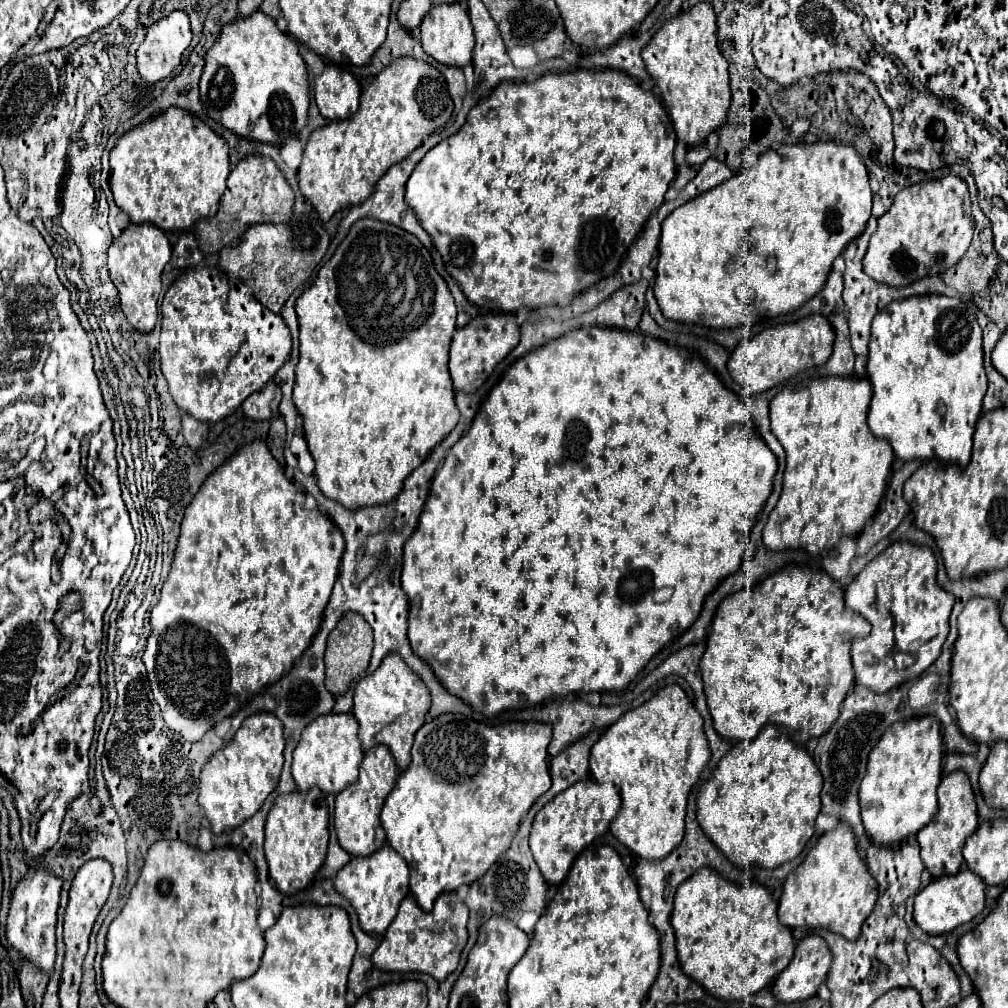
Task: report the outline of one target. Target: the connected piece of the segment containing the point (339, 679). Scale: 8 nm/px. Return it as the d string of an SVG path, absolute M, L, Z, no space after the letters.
M346 613L338 621L334 631L328 635L328 647L326 647L326 655L324 655L326 687L328 687L328 691L334 697L344 695L348 691L350 683L354 679L358 679L368 669L370 655L372 655L372 629L370 629L370 625L364 621L362 615Z

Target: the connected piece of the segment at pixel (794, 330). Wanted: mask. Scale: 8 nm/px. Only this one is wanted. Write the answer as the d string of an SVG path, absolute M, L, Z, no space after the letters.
M810 315L796 323L776 325L752 339L744 339L730 355L730 375L752 393L764 393L790 379L798 371L824 365L834 347L834 329L822 315Z

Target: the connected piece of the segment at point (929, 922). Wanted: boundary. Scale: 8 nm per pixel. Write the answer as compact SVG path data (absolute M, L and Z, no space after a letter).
M968 869L956 875L932 879L914 899L914 919L918 927L928 935L944 935L956 929L958 925L972 921L984 909L984 891L986 891L984 881Z

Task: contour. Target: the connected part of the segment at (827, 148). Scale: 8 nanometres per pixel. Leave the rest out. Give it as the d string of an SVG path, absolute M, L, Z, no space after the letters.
M816 141L812 145L796 143L770 149L756 165L684 203L664 219L654 283L658 305L666 319L696 323L710 329L751 327L765 318L786 315L812 299L824 287L832 261L844 251L850 239L858 237L866 229L870 209L870 177L852 145Z

